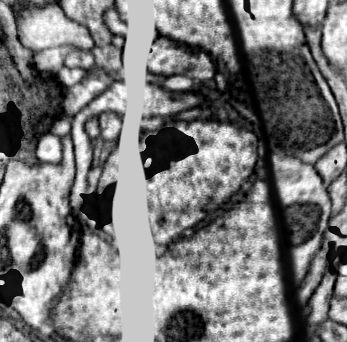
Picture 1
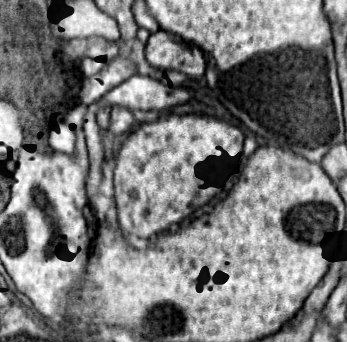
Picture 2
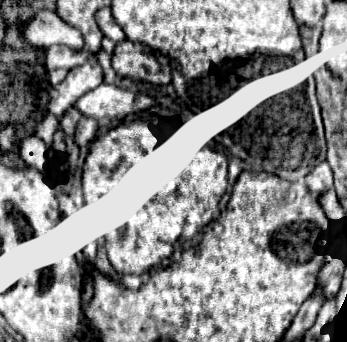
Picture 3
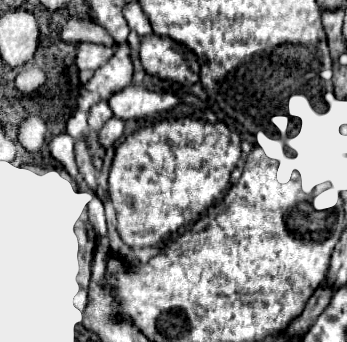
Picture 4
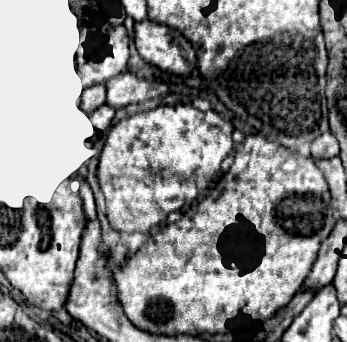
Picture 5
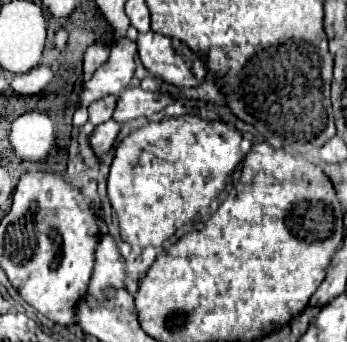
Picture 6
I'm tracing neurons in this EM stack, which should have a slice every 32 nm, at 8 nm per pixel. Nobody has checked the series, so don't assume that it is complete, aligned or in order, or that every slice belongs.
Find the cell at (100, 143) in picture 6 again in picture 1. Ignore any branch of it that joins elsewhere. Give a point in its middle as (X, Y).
(113, 126)

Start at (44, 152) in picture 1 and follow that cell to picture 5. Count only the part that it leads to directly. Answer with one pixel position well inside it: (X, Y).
(93, 297)

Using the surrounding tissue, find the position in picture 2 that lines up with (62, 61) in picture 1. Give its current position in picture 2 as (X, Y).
(86, 52)

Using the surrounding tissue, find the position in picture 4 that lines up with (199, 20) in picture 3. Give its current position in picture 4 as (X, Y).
(226, 17)

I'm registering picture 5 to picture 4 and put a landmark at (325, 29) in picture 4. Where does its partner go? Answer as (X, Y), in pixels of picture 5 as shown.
(321, 22)

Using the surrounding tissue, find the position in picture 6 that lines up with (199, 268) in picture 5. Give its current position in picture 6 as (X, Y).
(212, 279)

